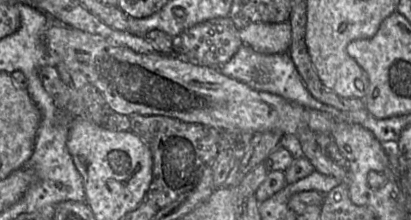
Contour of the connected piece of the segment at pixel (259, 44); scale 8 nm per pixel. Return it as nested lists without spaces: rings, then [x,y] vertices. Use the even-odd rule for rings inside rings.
[[[251,23],[239,30],[242,44],[260,54],[288,52],[291,45],[291,25],[282,23]]]

